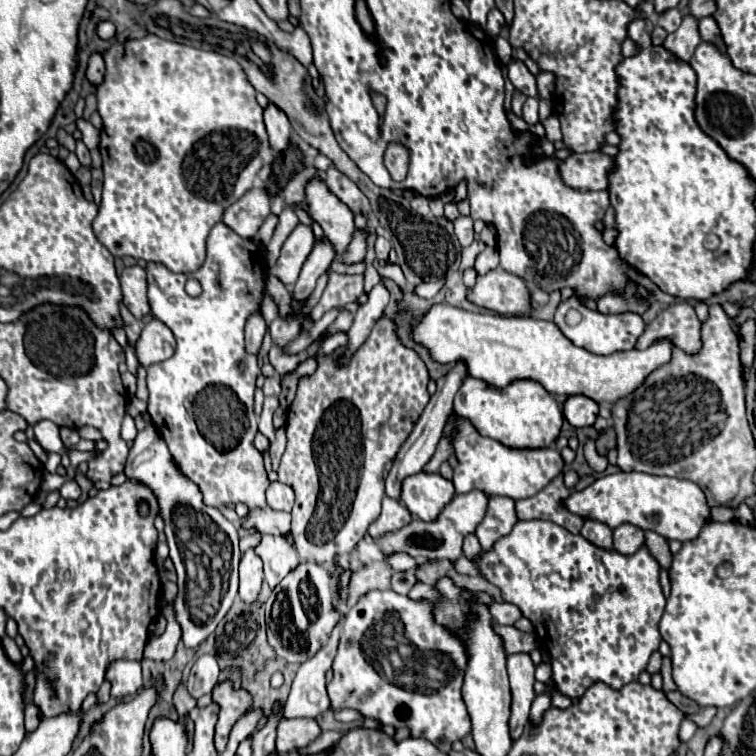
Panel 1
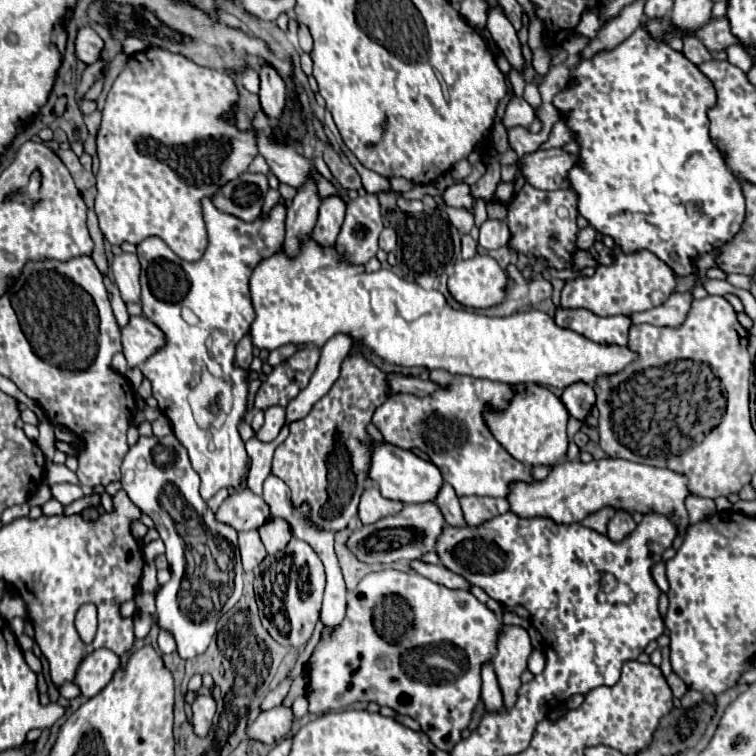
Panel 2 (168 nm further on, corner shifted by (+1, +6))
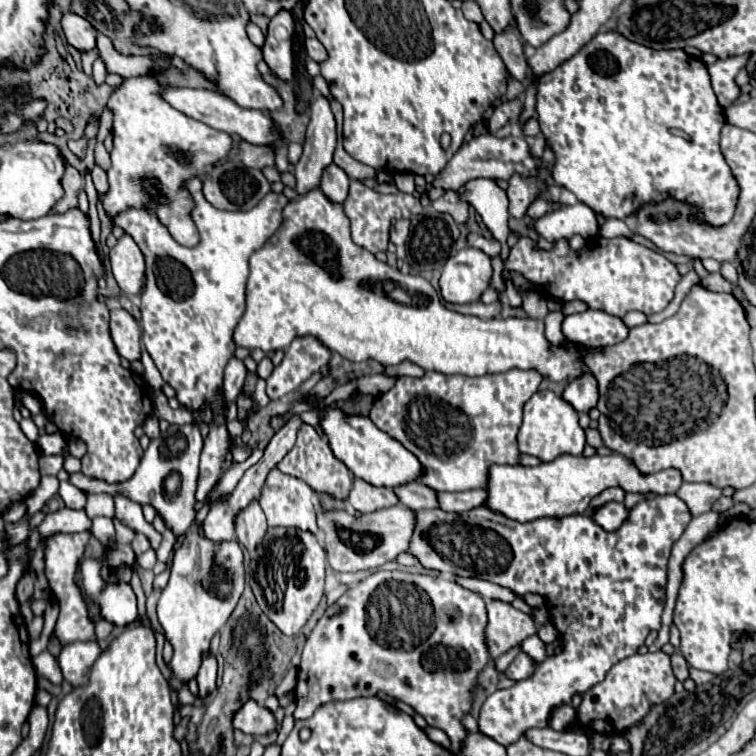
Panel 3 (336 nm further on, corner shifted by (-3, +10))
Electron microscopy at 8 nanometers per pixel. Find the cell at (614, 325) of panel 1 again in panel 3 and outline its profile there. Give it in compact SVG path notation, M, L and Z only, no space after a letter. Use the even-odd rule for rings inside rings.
M587 310L581 314L565 316L563 334L569 342L585 348L611 346L627 338L629 328L621 318L615 318L601 310Z

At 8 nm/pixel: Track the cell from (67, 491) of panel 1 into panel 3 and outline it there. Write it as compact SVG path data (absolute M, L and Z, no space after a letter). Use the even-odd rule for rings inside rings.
M59 482L59 492L57 492L57 494L63 498L63 502L65 502L67 508L71 508L71 510L81 510L81 508L85 508L87 496L85 496L85 492L81 492L79 488L75 488L73 484L69 484L69 482Z

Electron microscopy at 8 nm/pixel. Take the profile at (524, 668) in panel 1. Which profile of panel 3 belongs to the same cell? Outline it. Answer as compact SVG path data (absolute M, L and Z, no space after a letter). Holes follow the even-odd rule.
M501 600L487 602L487 616L489 620L485 626L485 644L491 658L499 658L515 644L521 644L525 636L537 632L535 622L527 614Z

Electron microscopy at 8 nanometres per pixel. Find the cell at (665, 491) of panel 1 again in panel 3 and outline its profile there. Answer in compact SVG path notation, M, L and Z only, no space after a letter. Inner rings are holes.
M563 454L551 462L541 462L539 466L491 464L487 470L487 500L483 502L483 506L511 520L531 522L543 516L585 514L591 498L611 486L621 486L625 492L675 494L681 484L683 484L681 472L677 472L675 468L661 470L653 476L645 476L637 472L637 466L631 464L621 454L609 454L609 456L597 454L591 458Z

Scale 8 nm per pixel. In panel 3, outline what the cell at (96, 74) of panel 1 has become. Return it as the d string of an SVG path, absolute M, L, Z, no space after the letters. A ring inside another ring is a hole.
M65 12L61 18L61 26L63 26L63 32L65 32L69 44L73 44L77 50L83 52L83 50L95 48L97 30L85 18L81 18L73 12Z

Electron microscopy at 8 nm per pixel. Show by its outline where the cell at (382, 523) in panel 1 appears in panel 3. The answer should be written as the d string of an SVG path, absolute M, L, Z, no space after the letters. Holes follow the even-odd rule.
M353 478L353 488L349 492L349 504L357 512L373 512L379 508L391 508L399 500L391 488L385 486L371 486L365 480Z

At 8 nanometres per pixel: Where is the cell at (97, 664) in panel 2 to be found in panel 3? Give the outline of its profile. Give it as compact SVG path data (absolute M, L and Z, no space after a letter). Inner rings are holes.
M95 642L63 644L59 652L59 668L63 672L63 678L71 686L81 684L81 680L85 680L85 672L89 672L89 664L93 664L99 654L101 648Z

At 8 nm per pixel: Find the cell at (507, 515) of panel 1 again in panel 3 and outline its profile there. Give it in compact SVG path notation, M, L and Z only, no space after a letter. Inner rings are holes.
M467 490L467 492L437 492L439 508L447 512L467 512L469 508L481 506L485 500L485 490Z

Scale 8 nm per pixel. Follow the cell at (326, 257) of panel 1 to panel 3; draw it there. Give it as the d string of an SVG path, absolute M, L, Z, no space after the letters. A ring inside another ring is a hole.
M329 164L321 176L321 186L319 186L327 196L333 196L333 200L343 202L347 192L349 192L349 178L343 168L337 164Z

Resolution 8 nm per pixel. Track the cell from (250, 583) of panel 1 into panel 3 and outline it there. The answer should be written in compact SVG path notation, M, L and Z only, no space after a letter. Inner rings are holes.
M253 500L247 508L243 508L235 516L235 532L237 532L239 542L249 552L253 552L253 548L259 546L259 542L263 540L263 536L267 532L267 522L265 522L265 514L257 500Z

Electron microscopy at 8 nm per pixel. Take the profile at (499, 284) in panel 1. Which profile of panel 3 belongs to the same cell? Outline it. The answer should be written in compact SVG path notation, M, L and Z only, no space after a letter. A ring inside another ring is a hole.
M463 248L451 256L441 270L441 296L445 302L453 304L479 302L481 292L489 286L491 274L491 258L485 252L477 248Z

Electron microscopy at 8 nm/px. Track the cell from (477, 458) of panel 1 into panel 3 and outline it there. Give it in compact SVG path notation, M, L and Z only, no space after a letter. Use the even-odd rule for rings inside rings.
M509 370L501 374L485 376L445 376L441 372L425 372L421 378L397 378L395 386L377 396L369 418L373 424L401 442L421 462L421 484L437 492L461 492L473 488L485 488L485 468L489 464L517 464L517 432L521 426L525 402L539 390L543 376L537 370Z

